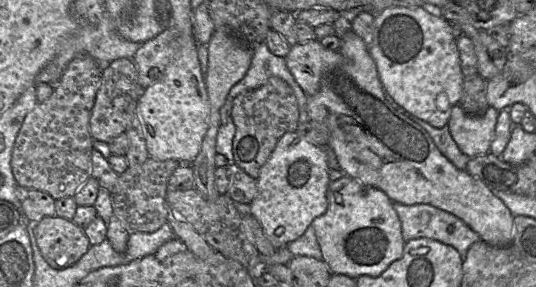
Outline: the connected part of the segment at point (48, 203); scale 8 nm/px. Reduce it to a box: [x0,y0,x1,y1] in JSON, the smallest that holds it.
[16,184,55,223]

